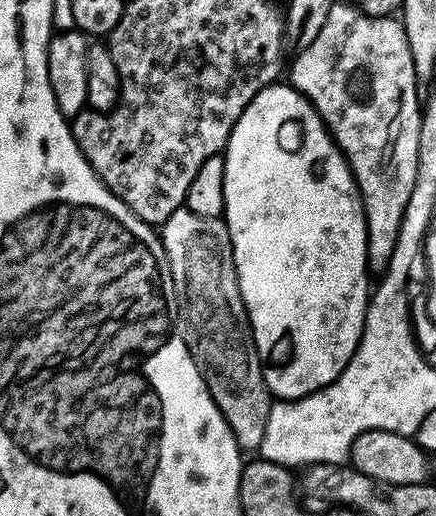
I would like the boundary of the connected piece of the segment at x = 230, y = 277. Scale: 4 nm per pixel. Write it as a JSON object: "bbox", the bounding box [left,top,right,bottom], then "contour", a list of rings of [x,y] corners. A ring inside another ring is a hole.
{"bbox":[160,208,272,452],"contour":[[[183,208],[176,212],[172,212],[172,216],[168,216],[168,220],[162,223],[160,227],[160,237],[162,240],[162,247],[166,253],[166,259],[170,261],[170,271],[172,272],[172,280],[174,281],[174,292],[178,299],[176,324],[178,325],[180,336],[184,340],[184,344],[188,348],[188,352],[192,356],[192,360],[196,364],[196,368],[200,372],[200,376],[204,380],[204,384],[208,388],[208,392],[212,396],[216,408],[220,408],[220,412],[224,416],[228,428],[232,428],[232,436],[236,440],[238,449],[243,452],[249,452],[249,450],[257,451],[264,440],[264,428],[268,428],[268,412],[272,405],[272,395],[270,389],[267,388],[266,381],[262,375],[263,360],[262,357],[258,355],[258,349],[254,343],[254,333],[250,327],[250,317],[246,311],[244,300],[240,296],[240,284],[238,283],[238,273],[236,272],[234,253],[232,252],[232,240],[230,239],[230,233],[228,232],[226,223],[222,218],[196,216],[196,212]]]}

